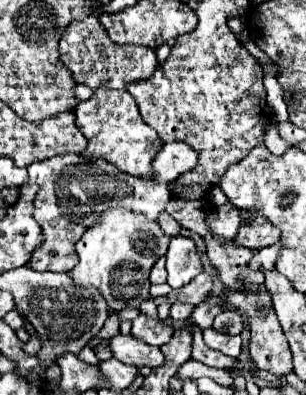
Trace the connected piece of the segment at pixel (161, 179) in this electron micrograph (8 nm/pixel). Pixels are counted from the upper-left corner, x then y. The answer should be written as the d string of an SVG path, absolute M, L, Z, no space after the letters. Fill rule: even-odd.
M167 143L153 159L153 179L137 179L117 171L105 159L85 159L83 155L59 155L29 165L29 183L41 187L35 201L35 219L39 221L45 243L33 253L29 267L35 271L71 271L75 267L75 243L83 231L97 221L97 217L109 207L127 207L141 211L147 219L157 221L159 213L171 199L169 183L181 173L191 171L197 165L197 153L185 143Z

